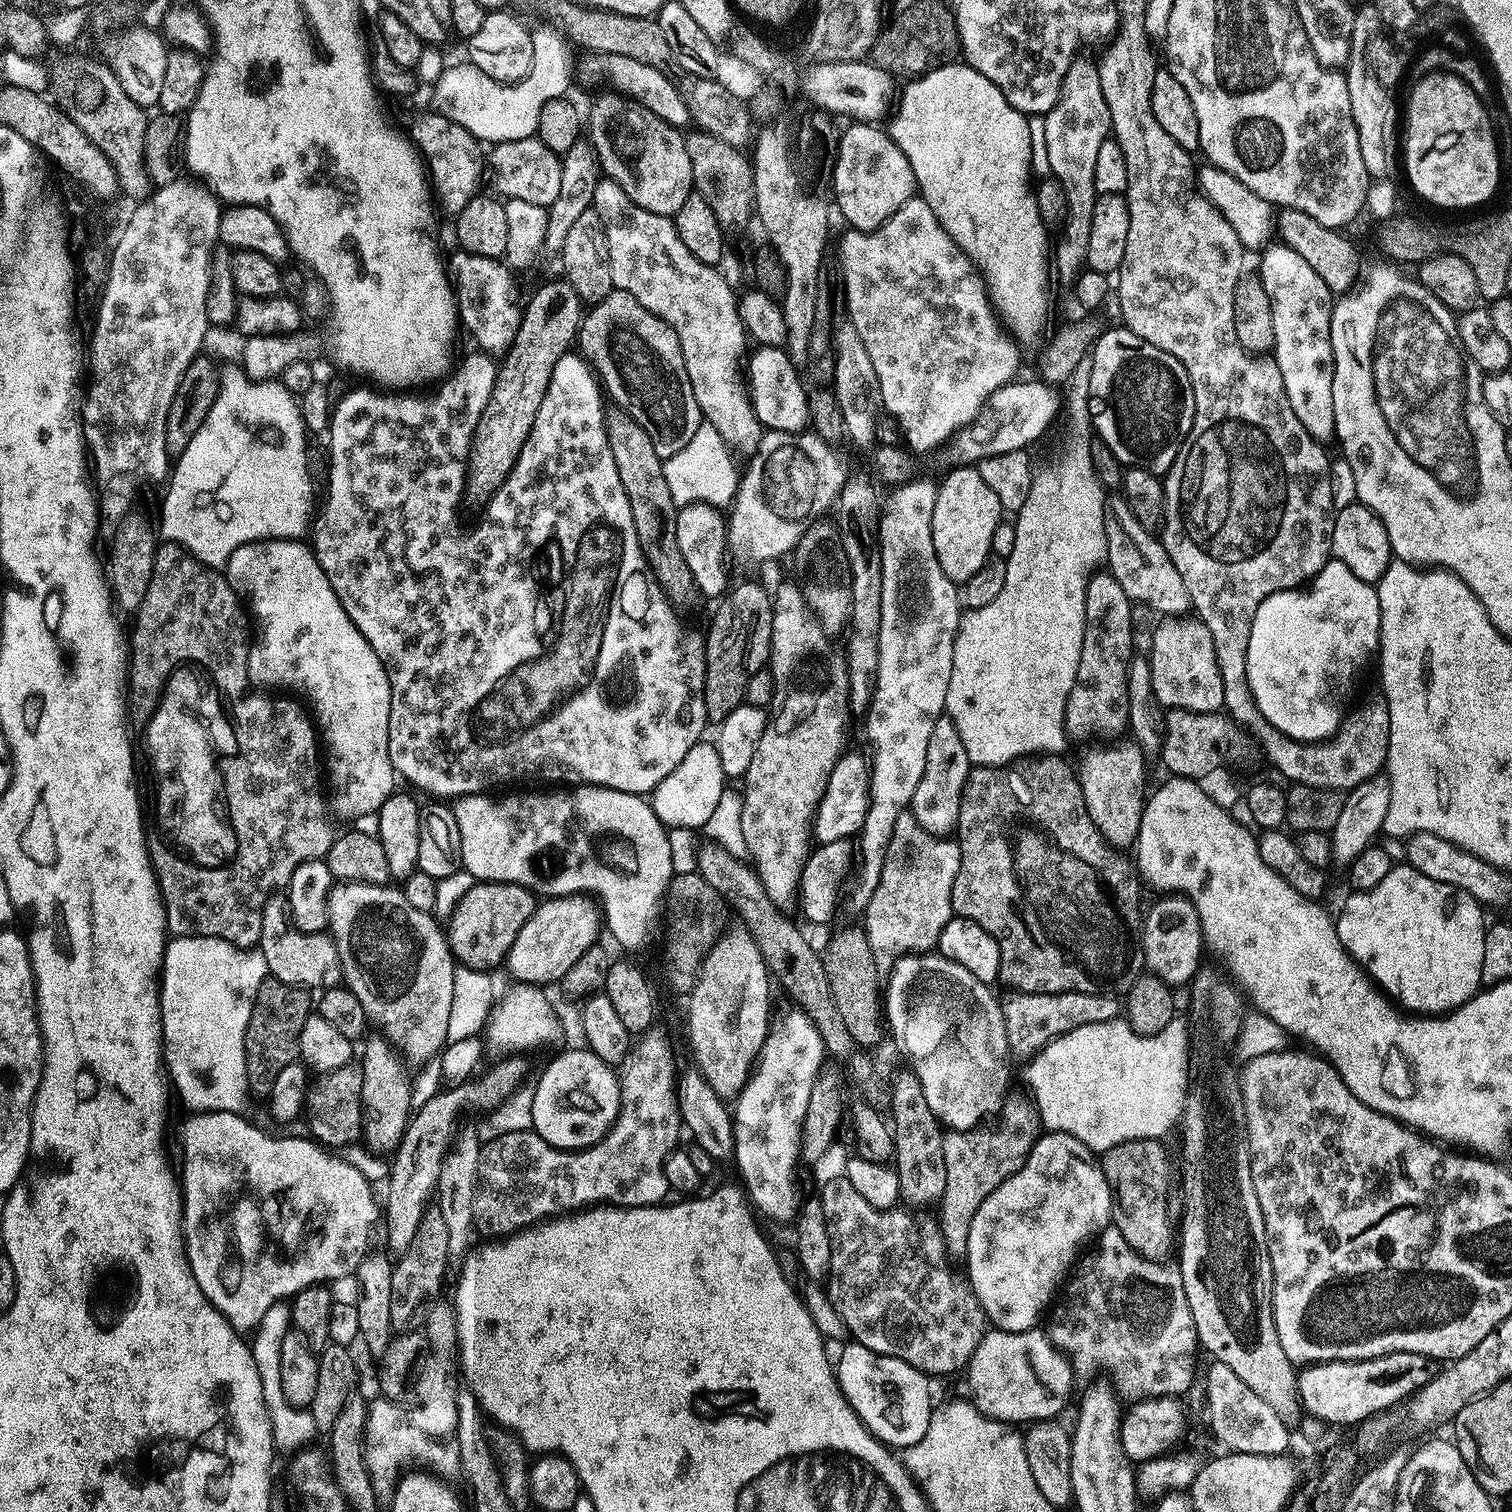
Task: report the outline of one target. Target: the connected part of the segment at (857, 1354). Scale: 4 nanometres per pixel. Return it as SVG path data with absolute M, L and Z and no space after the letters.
M855 1342L845 1343L841 1348L844 1349L840 1352L840 1364L838 1360L834 1368L836 1381L868 1431L880 1443L896 1450L919 1442L922 1434L926 1434L934 1407L929 1377L898 1358L883 1356Z

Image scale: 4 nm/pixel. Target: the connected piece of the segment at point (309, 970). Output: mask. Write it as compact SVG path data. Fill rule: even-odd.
M287 895L269 896L262 914L262 934L258 945L260 953L266 958L269 977L309 990L315 989L315 984L324 986L329 981L339 981L340 959L336 957L336 947L331 935L324 932L300 932L290 926L286 919L288 915ZM328 976L332 980L328 980Z

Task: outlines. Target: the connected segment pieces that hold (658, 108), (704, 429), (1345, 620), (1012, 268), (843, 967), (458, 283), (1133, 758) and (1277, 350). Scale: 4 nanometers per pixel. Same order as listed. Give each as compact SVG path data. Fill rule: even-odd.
M594 52L591 54L581 55L578 63L574 68L574 76L578 81L589 84L590 87L596 88L599 84L609 84L613 93L626 96L628 99L638 102L642 106L646 106L646 110L650 110L650 114L658 114L658 118L662 118L672 127L683 129L684 123L689 123L690 117L686 102L682 102L682 94L674 86L674 82L670 82L666 78L666 74L658 74L658 70L654 70L654 66L645 66L642 62L637 62L635 58L626 58L622 54L602 54Z
M701 422L698 434L678 450L670 459L664 461L666 486L670 486L670 498L677 506L686 504L711 504L721 510L727 509L736 499L736 489L740 487L741 473L736 472L734 453L728 443L714 430L714 426Z
M1329 559L1328 565L1310 581L1306 590L1289 590L1274 596L1267 596L1264 604L1258 606L1258 614L1254 614L1254 622L1250 626L1250 646L1248 647L1248 681L1250 690L1256 699L1258 710L1266 714L1266 722L1270 722L1279 732L1287 732L1292 740L1305 742L1319 742L1328 739L1329 735L1338 727L1338 715L1336 716L1336 700L1344 696L1344 684L1352 680L1368 664L1368 659L1377 655L1380 647L1380 607L1378 606L1378 594L1373 585L1362 582L1350 566L1346 566L1341 560Z
M953 62L935 68L905 84L908 85L905 88L903 85L895 109L896 117L895 112L891 117L891 138L902 154L906 154L914 170L919 195L930 206L930 210L934 210L934 218L938 218L946 234L950 234L953 242L972 259L983 276L988 300L1000 324L1007 329L1012 340L1021 345L1032 344L1048 324L1050 232L1038 214L1038 202L1034 195L1034 133L1028 126L1029 117L1010 106L1002 90L998 90L990 78L978 74L978 70L966 62Z
M863 927L844 928L834 933L828 945L822 948L822 959L834 1006L838 1006L838 1014L842 1014L846 1030L850 1030L850 1038L854 1038L861 1049L874 1047L886 1036L882 1023L882 974L878 966L874 966L874 950L870 950Z
M456 250L452 260L450 256L450 274L454 279L459 323L468 327L481 353L493 358L503 357L518 334L522 315L522 296L520 300L520 288L512 277L515 276L513 269L503 259Z
M1134 742L1124 743L1100 747L1102 749L1090 753L1085 758L1084 765L1078 768L1082 794L1086 798L1086 810L1094 826L1098 826L1098 830L1104 836L1104 841L1117 850L1131 849L1135 845L1138 830L1142 826L1142 814L1146 803L1145 754Z
M1282 242L1267 247L1260 260L1259 278L1270 298L1274 328L1274 359L1278 370L1282 370L1282 386L1286 386L1286 398L1290 398L1290 406L1294 414L1298 414L1298 422L1306 426L1306 430L1318 441L1331 441L1336 434L1334 414L1334 370L1336 359L1330 340L1332 325L1332 306L1334 293L1314 274L1314 269L1294 250L1290 250Z

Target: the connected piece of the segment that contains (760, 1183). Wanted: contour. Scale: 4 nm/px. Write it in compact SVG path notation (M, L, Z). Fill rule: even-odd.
M795 1015L786 1017L777 1028L775 1025L769 1031L754 1073L734 1102L734 1161L744 1179L743 1191L761 1217L764 1215L768 1220L790 1225L802 1209L800 1188L796 1185L796 1164L801 1163L803 1119L806 1118L810 1090L826 1063L824 1043L811 1018Z

